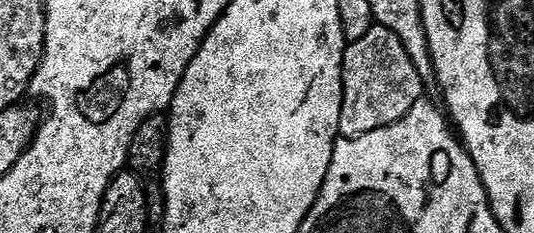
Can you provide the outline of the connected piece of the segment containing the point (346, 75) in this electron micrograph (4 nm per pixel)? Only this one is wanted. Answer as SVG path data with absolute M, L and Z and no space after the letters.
M375 23L368 35L350 41L344 51L342 114L338 132L342 137L359 137L368 131L388 127L404 119L404 115L408 115L408 111L423 100L422 92L422 80L412 59L408 59L408 51L404 51L404 43L400 43L400 39L396 39L388 27Z

